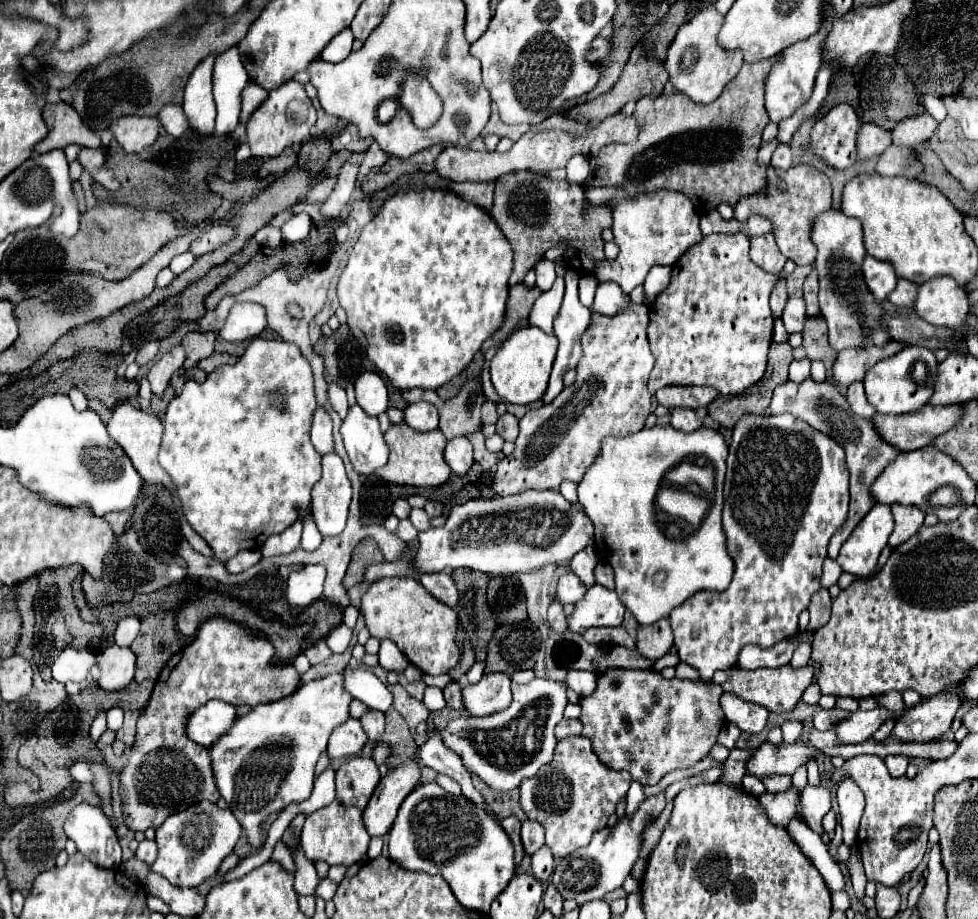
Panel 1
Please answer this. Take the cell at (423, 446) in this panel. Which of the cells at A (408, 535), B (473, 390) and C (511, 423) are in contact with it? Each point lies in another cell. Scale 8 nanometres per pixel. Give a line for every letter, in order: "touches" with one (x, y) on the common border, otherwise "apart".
A: apart
B: touches (443, 433)
C: apart

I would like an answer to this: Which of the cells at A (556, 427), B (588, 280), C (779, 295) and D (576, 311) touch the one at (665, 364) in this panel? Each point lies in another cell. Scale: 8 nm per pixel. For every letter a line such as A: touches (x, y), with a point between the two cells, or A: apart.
A: touches (650, 352)
B: apart
C: touches (768, 299)
D: apart

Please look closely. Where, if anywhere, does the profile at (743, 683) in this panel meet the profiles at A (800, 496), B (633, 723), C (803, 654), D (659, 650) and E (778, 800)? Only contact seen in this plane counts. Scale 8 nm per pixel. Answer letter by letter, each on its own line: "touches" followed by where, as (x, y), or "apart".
A: touches (722, 670)
B: touches (719, 685)
C: touches (798, 667)
D: apart
E: apart

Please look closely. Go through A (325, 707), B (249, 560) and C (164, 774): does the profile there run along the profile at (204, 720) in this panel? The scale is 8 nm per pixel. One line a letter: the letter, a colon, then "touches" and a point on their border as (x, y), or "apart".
A: touches (224, 733)
B: apart
C: touches (198, 709)

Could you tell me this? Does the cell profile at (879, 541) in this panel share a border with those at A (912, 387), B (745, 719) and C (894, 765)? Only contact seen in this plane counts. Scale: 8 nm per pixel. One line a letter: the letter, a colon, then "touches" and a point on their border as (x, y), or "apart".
A: apart
B: apart
C: apart

